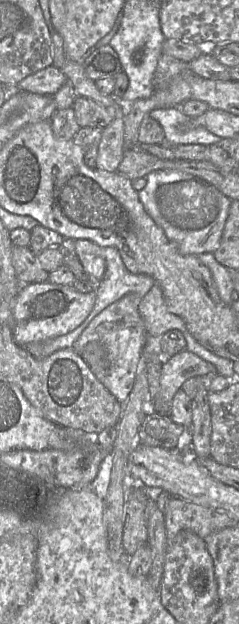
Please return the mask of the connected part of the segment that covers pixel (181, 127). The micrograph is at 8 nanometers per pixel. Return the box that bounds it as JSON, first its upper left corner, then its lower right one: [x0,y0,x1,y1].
[149,107,221,145]

